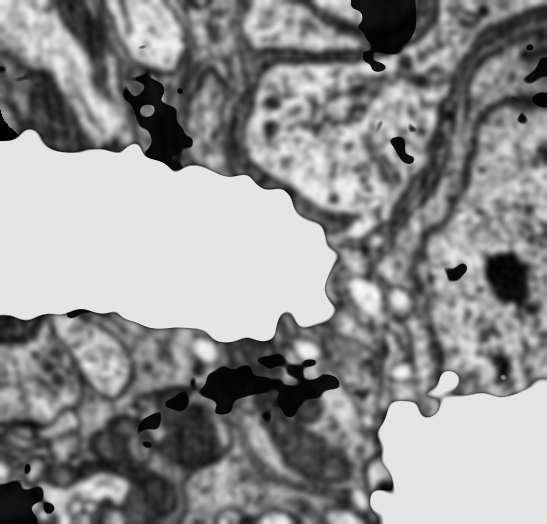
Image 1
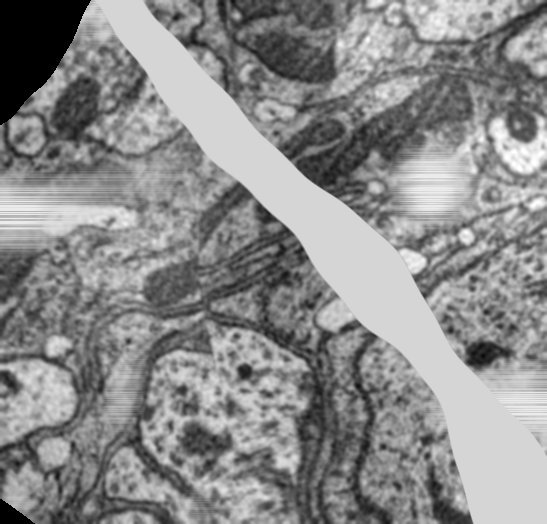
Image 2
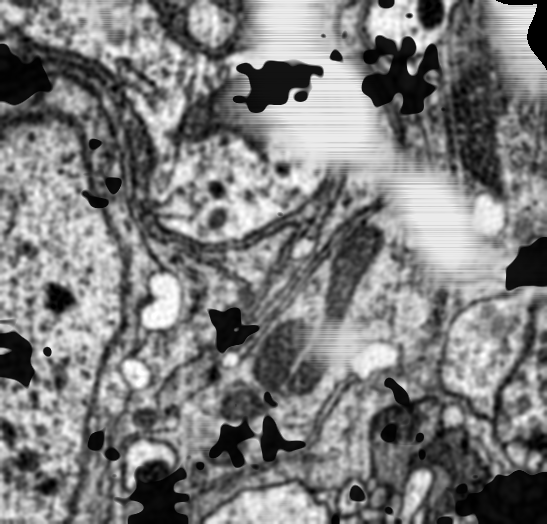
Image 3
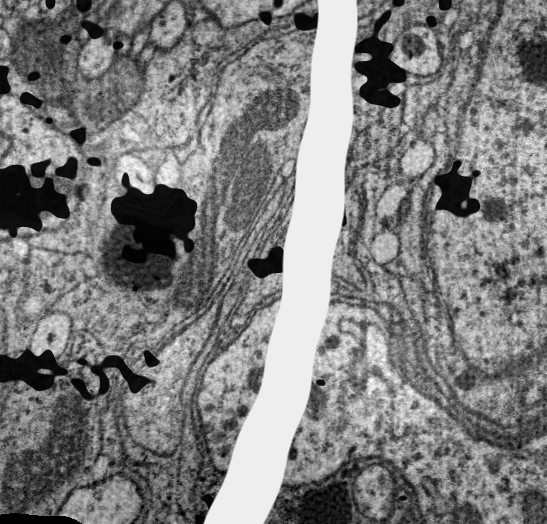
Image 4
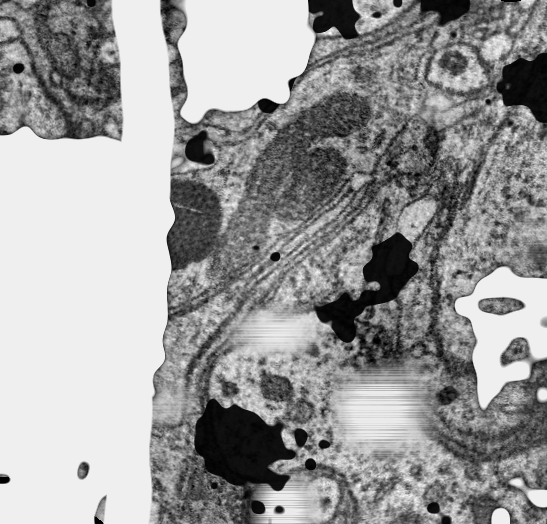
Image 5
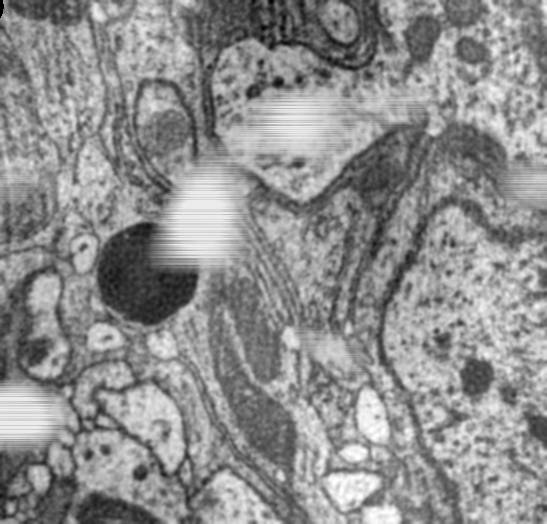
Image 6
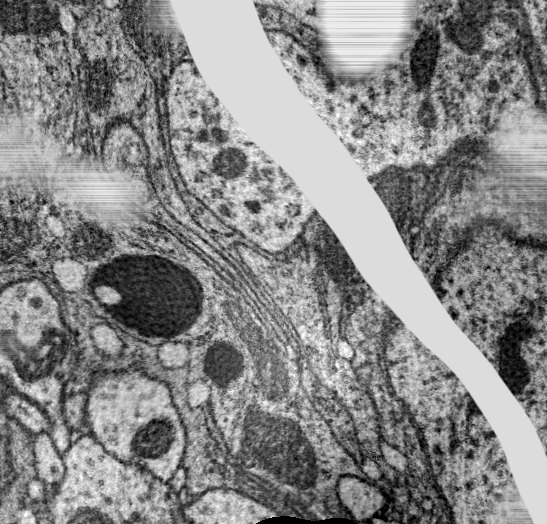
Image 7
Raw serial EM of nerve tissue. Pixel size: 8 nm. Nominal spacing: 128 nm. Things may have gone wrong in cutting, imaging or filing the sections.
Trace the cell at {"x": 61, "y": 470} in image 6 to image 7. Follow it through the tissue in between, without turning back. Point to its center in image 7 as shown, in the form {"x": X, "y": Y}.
{"x": 49, "y": 470}

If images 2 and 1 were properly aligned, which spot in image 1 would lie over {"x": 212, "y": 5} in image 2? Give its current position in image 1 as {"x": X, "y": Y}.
{"x": 79, "y": 427}

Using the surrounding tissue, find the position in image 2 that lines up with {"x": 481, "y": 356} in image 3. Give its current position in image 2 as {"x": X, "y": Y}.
{"x": 138, "y": 105}

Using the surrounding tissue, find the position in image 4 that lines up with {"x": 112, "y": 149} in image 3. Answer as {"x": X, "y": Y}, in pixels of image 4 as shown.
{"x": 453, "y": 371}

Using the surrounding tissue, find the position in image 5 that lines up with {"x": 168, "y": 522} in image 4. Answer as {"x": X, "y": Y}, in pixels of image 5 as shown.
{"x": 171, "y": 498}

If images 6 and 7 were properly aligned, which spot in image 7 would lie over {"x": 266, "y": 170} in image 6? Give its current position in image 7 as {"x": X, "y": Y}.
{"x": 229, "y": 207}

